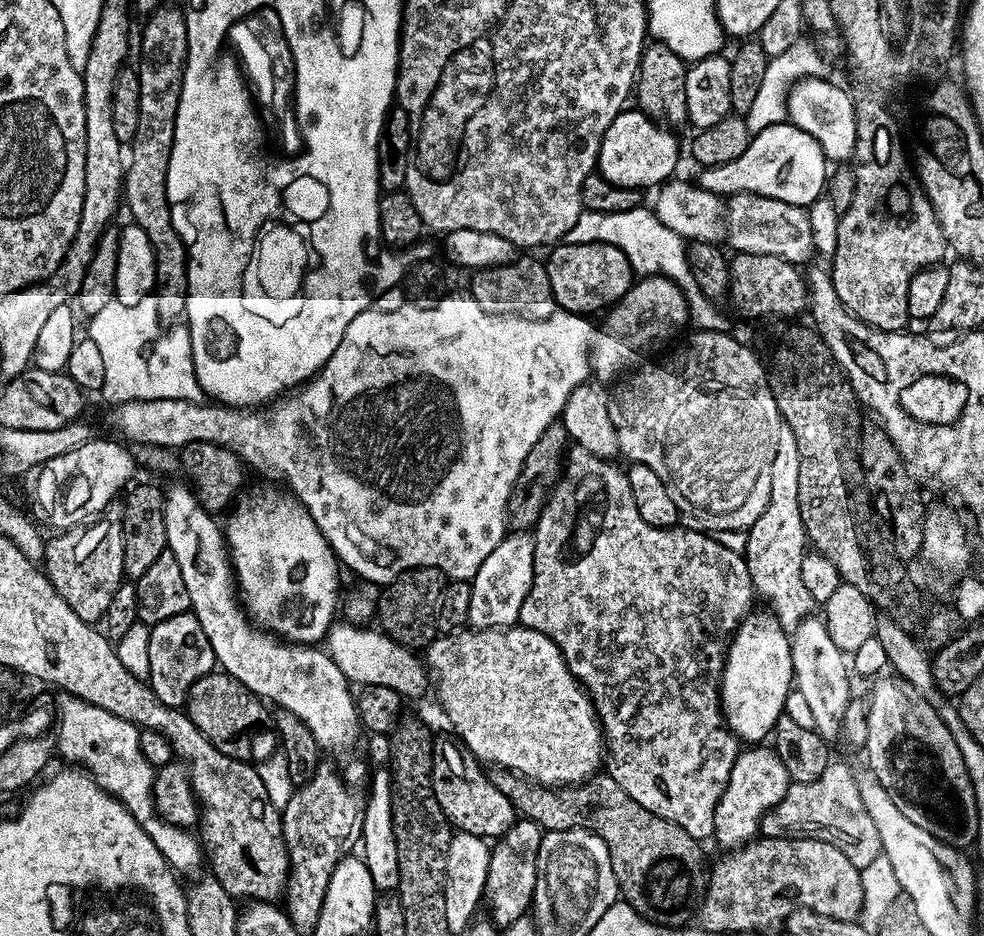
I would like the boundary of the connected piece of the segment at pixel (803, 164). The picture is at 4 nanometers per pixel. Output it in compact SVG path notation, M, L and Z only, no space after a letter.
M785 122L772 125L753 135L746 150L738 158L734 158L734 162L705 168L699 174L699 186L721 198L739 192L753 192L807 209L816 199L825 195L830 161L814 137L798 126Z

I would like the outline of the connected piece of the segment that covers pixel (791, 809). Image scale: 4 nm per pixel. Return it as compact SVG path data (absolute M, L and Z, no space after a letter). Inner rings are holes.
M829 763L822 778L814 782L789 783L782 802L778 802L778 806L760 820L760 832L764 834L771 833L773 829L780 834L804 834L812 830L808 828L817 828L819 839L836 844L856 868L870 866L870 862L882 854L877 827L862 804L856 777L852 772L848 773L844 764Z

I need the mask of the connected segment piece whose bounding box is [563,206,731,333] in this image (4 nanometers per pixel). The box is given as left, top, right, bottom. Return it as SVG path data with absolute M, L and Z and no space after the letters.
M646 206L634 210L620 211L618 214L600 214L588 209L578 216L574 226L564 235L563 241L568 244L602 243L620 247L627 255L627 260L635 275L639 277L663 276L670 279L680 288L688 302L688 314L691 325L704 332L731 331L729 320L717 309L713 301L706 298L689 270L687 243L680 235L670 230L657 218L653 209Z

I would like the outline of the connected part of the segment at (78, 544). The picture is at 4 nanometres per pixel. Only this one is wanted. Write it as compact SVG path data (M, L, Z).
M96 518L71 531L64 530L44 546L42 571L48 581L66 598L66 606L89 622L103 621L114 590L125 579L124 574L124 526L119 519Z

